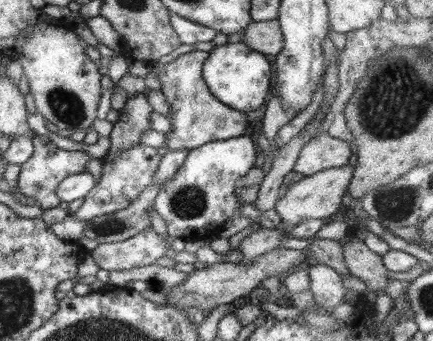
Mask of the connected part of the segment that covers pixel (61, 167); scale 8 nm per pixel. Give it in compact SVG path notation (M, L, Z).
M35 135L32 141L35 152L33 152L33 156L29 160L26 160L20 166L17 188L27 198L33 198L41 209L55 208L61 202L56 192L59 183L72 174L88 172L87 162L92 160L92 157L85 152L81 152L81 150L73 150L73 152L65 150L61 142L53 137Z

